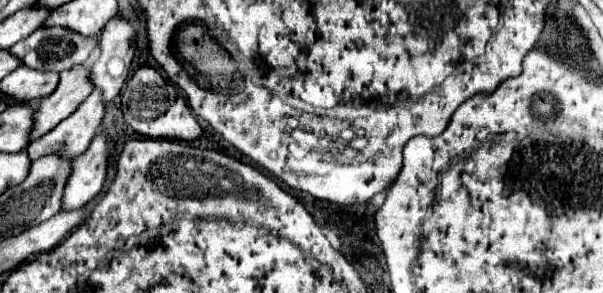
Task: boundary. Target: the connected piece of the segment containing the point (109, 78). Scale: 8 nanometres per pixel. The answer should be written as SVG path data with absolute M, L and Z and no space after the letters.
M115 19L109 21L99 37L99 57L93 61L91 69L89 69L89 81L93 83L95 89L103 91L103 101L109 103L123 87L131 59L135 55L135 29L131 27L131 23L127 23L125 19Z

